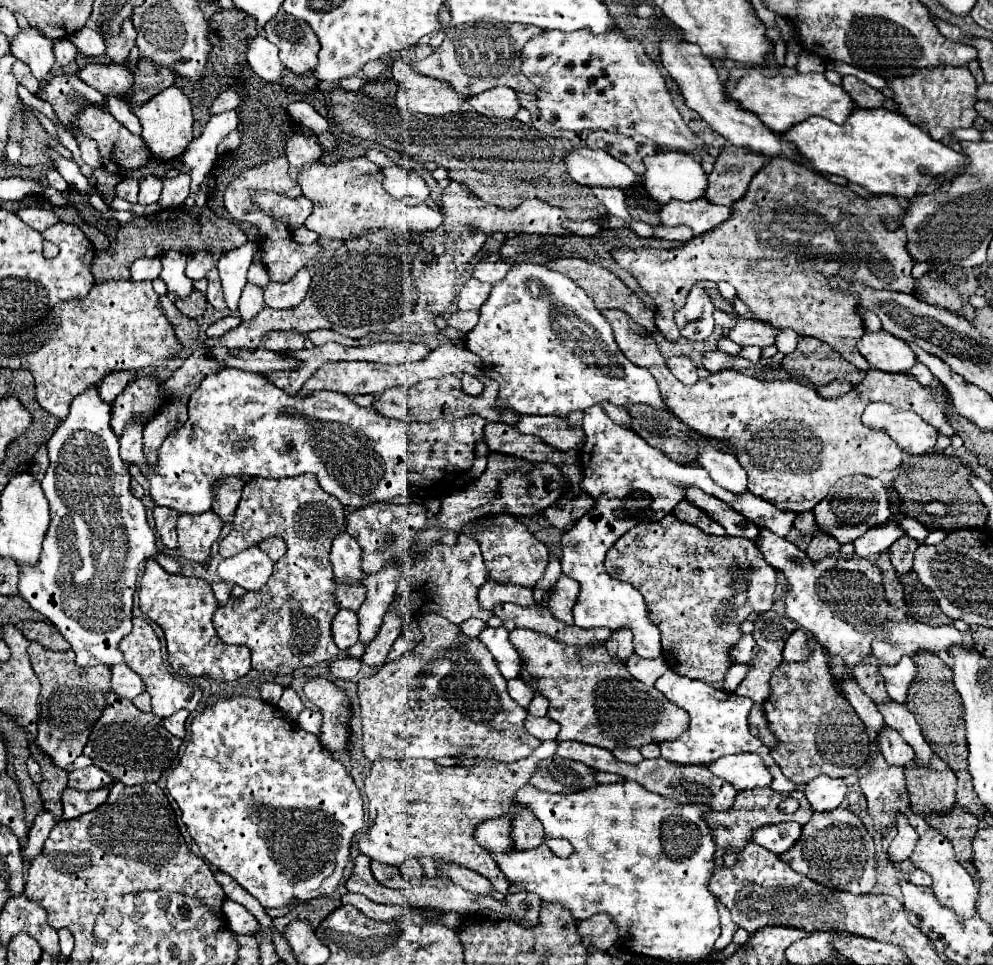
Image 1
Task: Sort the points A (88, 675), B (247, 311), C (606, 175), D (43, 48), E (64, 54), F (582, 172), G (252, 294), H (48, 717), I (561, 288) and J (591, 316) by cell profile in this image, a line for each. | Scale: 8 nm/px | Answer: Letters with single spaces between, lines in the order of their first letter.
A H
B G
C F
D
E
I J

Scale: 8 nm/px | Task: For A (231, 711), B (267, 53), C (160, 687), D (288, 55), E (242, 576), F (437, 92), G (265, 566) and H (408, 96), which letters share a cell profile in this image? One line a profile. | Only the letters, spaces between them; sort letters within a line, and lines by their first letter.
A
B
C
D
E G
F H

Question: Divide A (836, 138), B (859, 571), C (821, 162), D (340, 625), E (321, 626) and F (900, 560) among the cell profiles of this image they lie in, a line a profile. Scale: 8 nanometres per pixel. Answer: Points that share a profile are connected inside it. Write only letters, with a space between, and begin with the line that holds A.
A C
B
D
E
F

